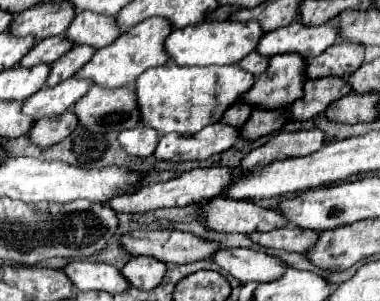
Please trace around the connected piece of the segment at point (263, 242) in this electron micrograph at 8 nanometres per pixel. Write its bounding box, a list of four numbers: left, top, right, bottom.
[248,226,318,252]

